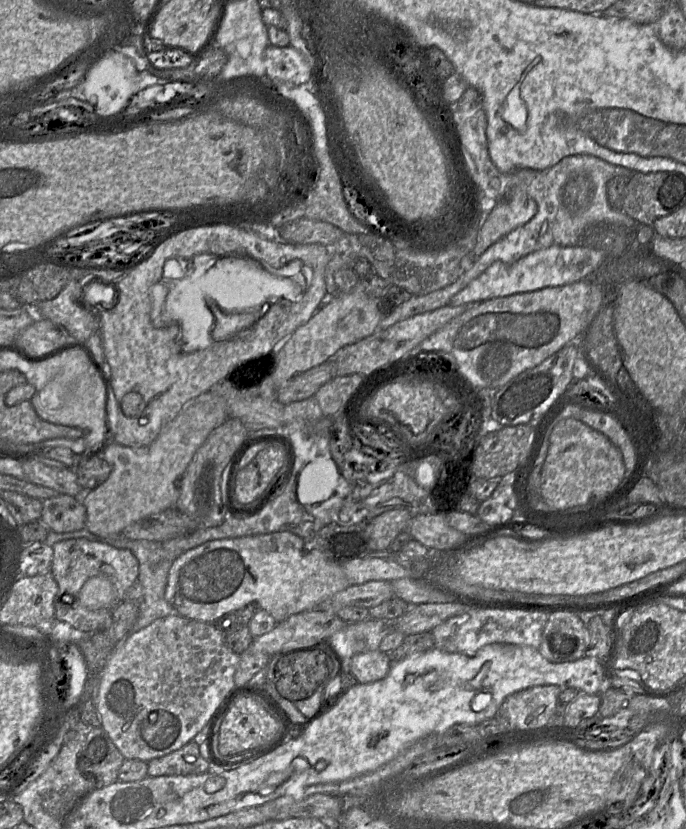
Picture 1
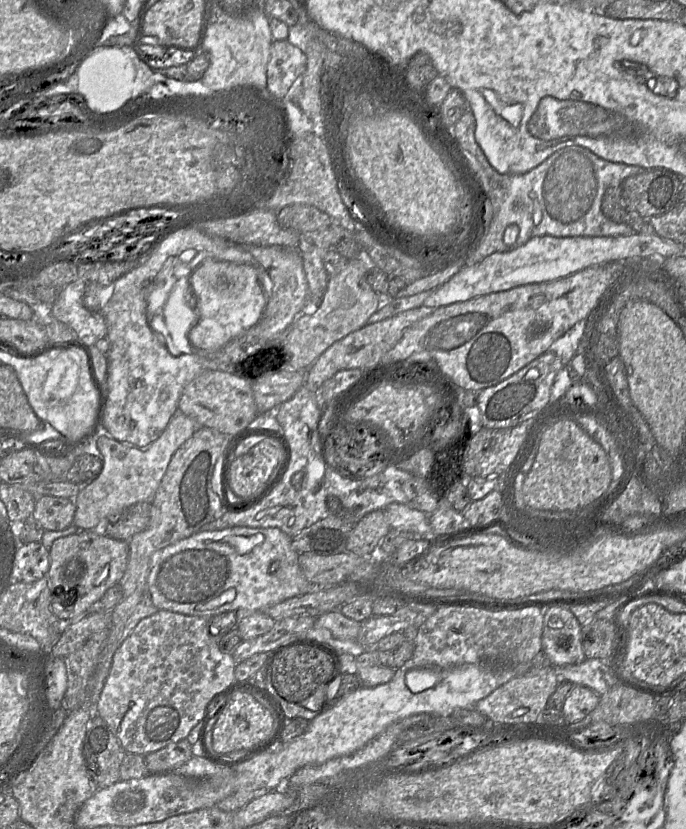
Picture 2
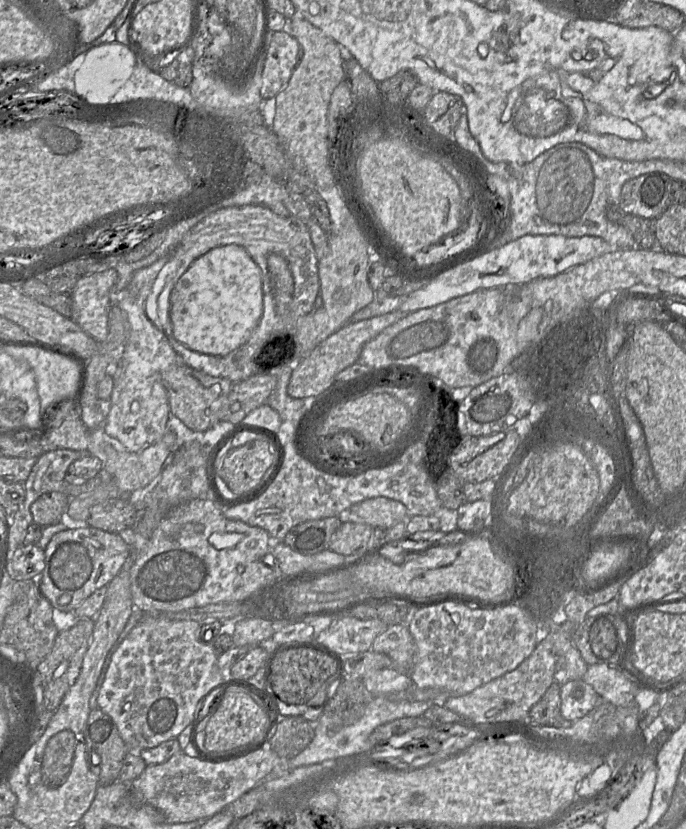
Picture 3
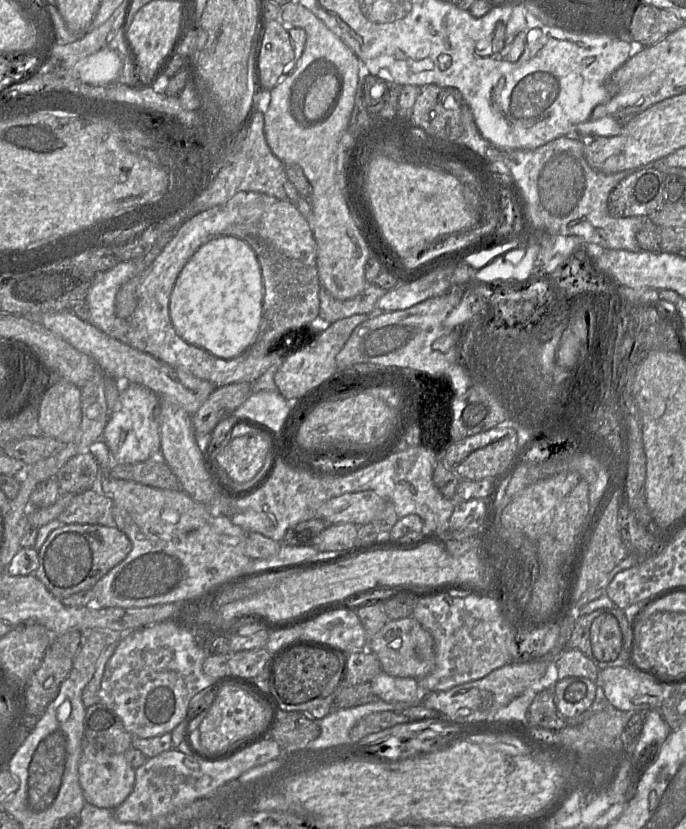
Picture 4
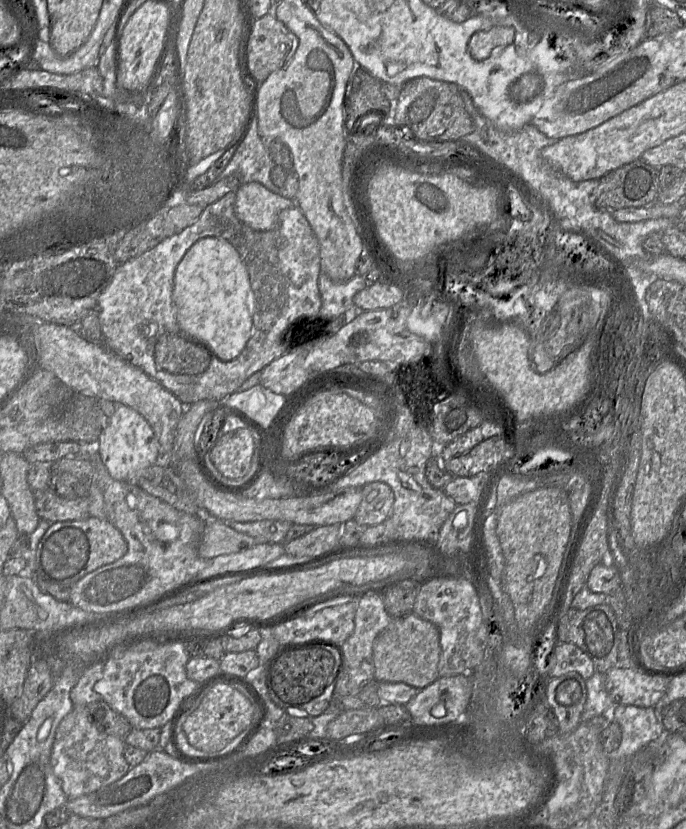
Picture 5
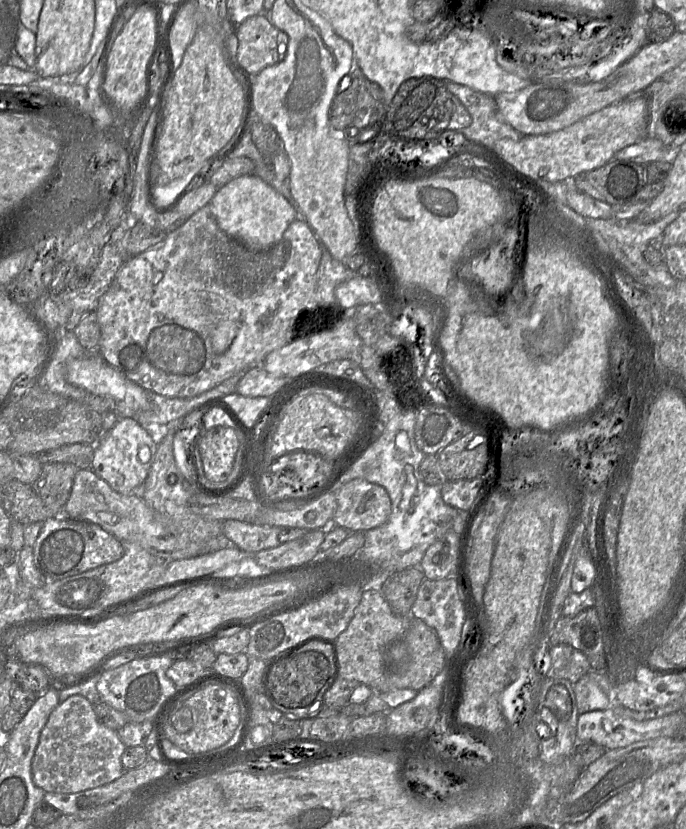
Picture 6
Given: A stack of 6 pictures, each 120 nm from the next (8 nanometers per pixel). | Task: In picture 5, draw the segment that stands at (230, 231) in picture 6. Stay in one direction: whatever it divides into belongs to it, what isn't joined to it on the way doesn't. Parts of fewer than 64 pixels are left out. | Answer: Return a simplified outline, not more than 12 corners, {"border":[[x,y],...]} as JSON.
{"border":[[258,182],[236,191],[236,216],[256,231],[277,228],[294,200]]}

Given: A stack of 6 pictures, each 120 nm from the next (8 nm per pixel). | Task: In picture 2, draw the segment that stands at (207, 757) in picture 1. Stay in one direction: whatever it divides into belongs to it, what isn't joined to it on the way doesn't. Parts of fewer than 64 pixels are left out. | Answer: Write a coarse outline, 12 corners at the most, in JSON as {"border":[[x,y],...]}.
{"border":[[185,739],[144,756],[148,774],[172,772],[193,757]]}

